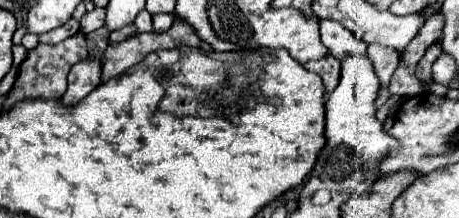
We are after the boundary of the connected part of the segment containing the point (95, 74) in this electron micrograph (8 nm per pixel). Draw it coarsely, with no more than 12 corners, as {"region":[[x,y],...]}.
{"region":[[85,59],[69,73],[63,105],[77,105],[101,83],[101,61]]}

